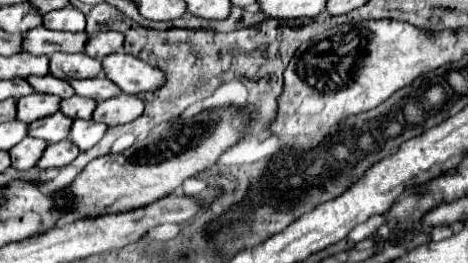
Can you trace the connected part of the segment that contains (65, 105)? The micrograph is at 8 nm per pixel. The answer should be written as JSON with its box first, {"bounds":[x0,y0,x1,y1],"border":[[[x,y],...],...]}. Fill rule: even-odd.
{"bounds":[60,96,94,120],"border":[[[72,96],[60,102],[60,112],[68,118],[82,118],[82,120],[90,120],[92,112],[94,112],[94,104],[90,102],[90,98],[82,98],[82,96]]]}

